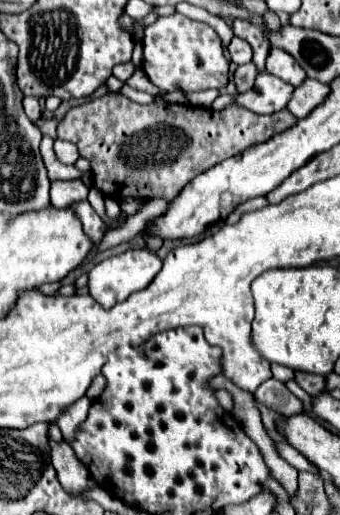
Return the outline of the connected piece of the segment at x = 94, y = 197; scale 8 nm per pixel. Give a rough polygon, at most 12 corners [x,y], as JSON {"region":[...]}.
{"region":[[90,188],[88,201],[106,225],[112,219],[105,213],[104,197]]}

